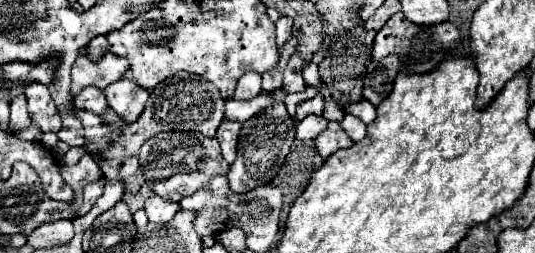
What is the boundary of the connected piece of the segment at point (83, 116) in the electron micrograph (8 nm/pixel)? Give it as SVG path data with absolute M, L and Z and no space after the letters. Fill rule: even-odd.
M174 75L164 79L154 91L150 91L150 99L146 103L144 113L140 119L132 125L126 125L122 131L108 129L98 115L92 115L90 111L74 111L74 115L84 123L84 147L92 155L92 159L100 165L106 179L122 181L124 177L130 177L138 169L138 151L140 147L162 131L200 131L206 137L214 137L216 129L220 127L224 119L224 99L220 97L220 91L212 87L206 79L200 79L196 75Z

